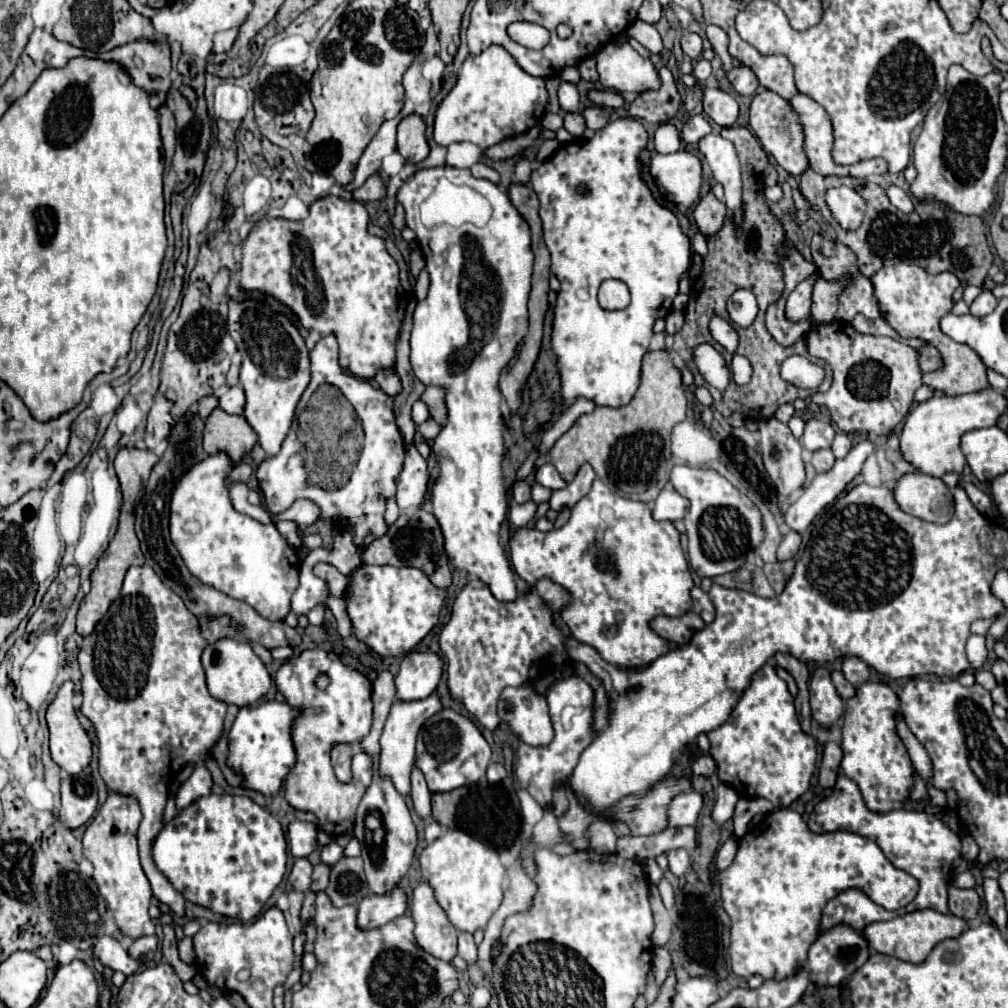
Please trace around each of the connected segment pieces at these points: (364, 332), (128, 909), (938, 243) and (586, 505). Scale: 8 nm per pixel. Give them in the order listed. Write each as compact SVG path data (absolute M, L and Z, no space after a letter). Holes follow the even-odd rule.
M325 196L309 206L309 216L297 222L285 218L271 218L255 226L241 244L241 290L263 292L287 306L305 330L315 330L319 336L335 334L339 342L339 364L355 378L371 380L379 370L393 368L395 342L405 314L407 298L399 284L397 262L385 250L379 236L367 232L369 214L363 204L355 200L341 200Z
M109 794L97 816L85 830L83 836L83 854L93 864L93 880L99 888L99 894L107 900L117 926L121 932L135 940L143 934L143 924L151 920L149 904L151 904L151 884L141 868L139 852L137 852L137 828L141 822L141 808L133 796Z
M807 168L801 174L799 182L801 194L819 206L819 212L823 220L835 230L837 240L845 246L849 246L857 254L857 264L859 272L867 278L871 278L879 268L883 266L893 266L899 262L905 264L917 264L925 268L929 274L941 274L941 272L953 272L959 282L965 284L977 284L983 286L987 272L993 264L993 254L987 244L985 236L985 226L981 218L977 216L963 216L947 208L945 204L925 198L921 200L911 214L903 214L899 208L895 208L885 190L879 184L873 184L869 180L859 180L859 178L841 178L841 176L821 176L815 170ZM831 186L849 186L857 190L865 200L867 200L867 212L861 228L857 232L847 232L843 230L829 214L827 204L825 204L825 190Z
M595 478L589 494L571 508L571 518L563 528L551 532L521 528L511 534L509 546L511 564L529 586L541 578L549 578L573 596L573 600L561 610L561 620L567 624L571 636L593 646L609 664L639 668L651 664L661 654L667 654L667 640L657 636L649 628L649 622L655 616L681 616L691 610L689 590L693 588L693 578L673 522L653 520L645 502L635 502L613 494L599 478Z

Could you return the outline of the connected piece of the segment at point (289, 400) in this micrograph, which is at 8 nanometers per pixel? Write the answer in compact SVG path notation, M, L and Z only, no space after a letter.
M255 300L229 302L227 326L243 356L241 386L247 396L245 418L257 432L265 454L275 456L291 428L297 402L309 384L309 352L289 318L273 314L265 304Z

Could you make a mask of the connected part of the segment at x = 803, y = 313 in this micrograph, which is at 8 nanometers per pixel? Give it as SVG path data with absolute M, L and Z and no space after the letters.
M819 272L813 276L805 278L803 282L797 284L797 288L789 294L787 306L785 306L785 316L791 322L797 320L811 320L811 294L813 294L813 284L819 280Z

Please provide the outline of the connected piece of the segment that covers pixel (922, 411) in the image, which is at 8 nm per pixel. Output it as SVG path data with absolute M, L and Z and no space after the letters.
M993 388L975 392L975 394L963 394L963 396L935 396L927 402L917 404L905 420L903 432L899 436L901 440L901 454L909 464L915 466L915 470L941 478L945 472L957 472L961 474L965 468L965 456L959 448L959 440L965 432L977 430L977 428L989 428L995 426L997 418L1005 412L1007 400Z

